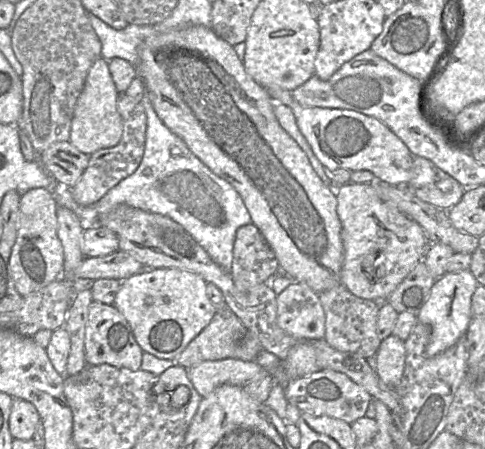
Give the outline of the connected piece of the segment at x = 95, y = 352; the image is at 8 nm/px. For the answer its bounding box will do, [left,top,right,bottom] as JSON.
[85,301,144,370]

